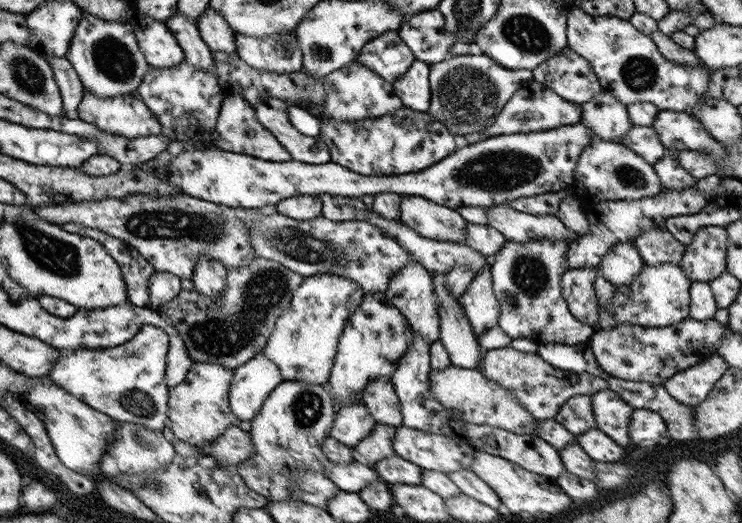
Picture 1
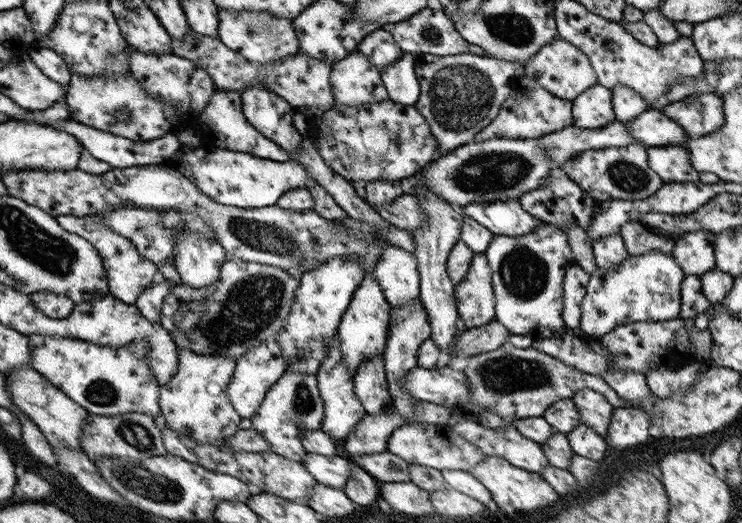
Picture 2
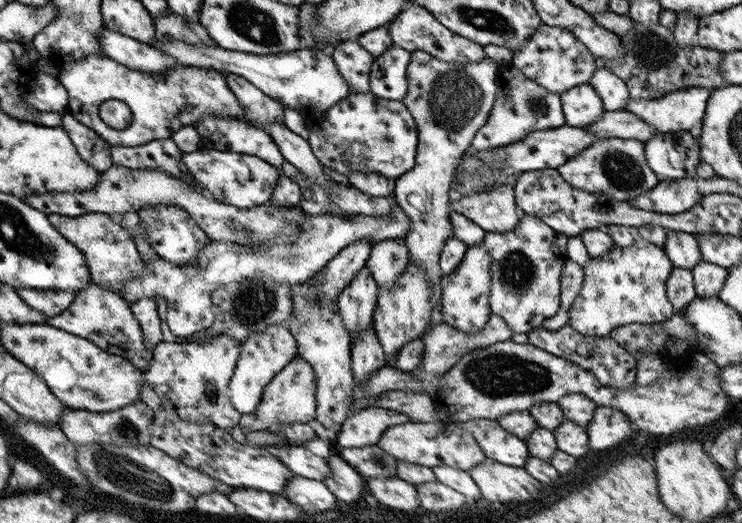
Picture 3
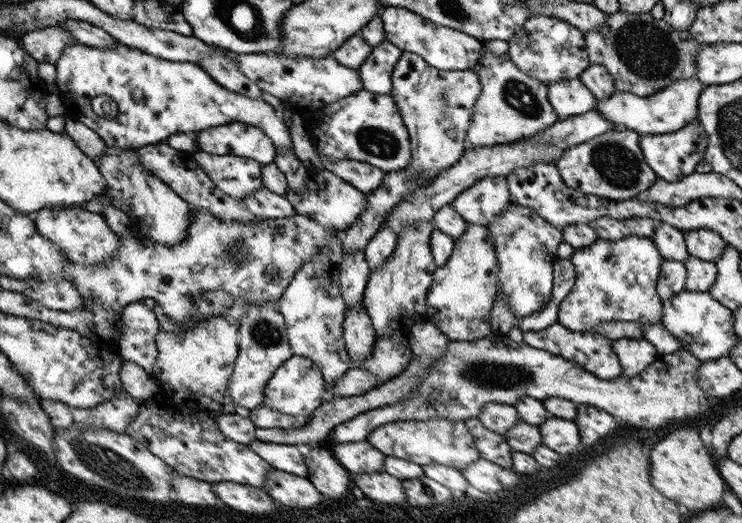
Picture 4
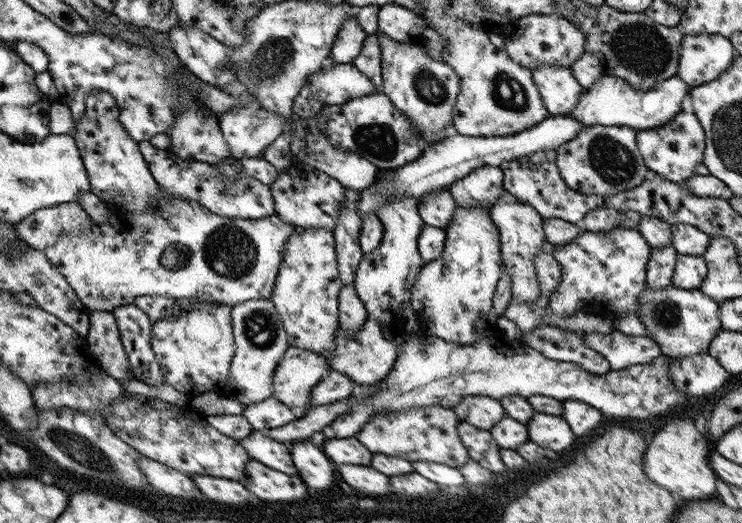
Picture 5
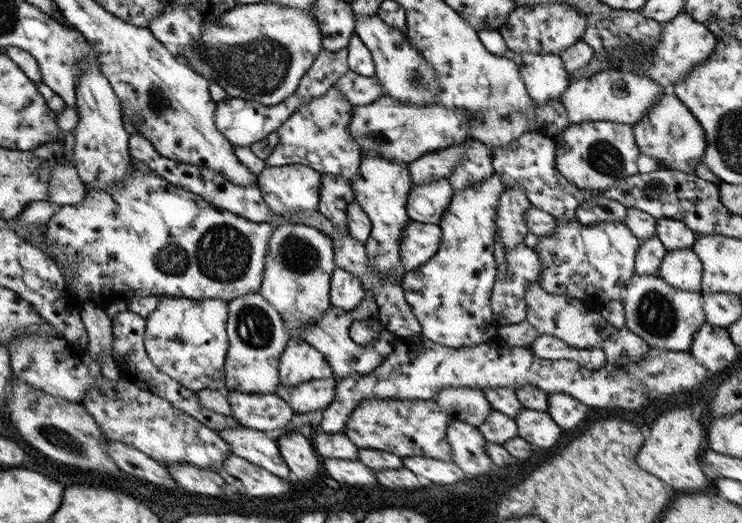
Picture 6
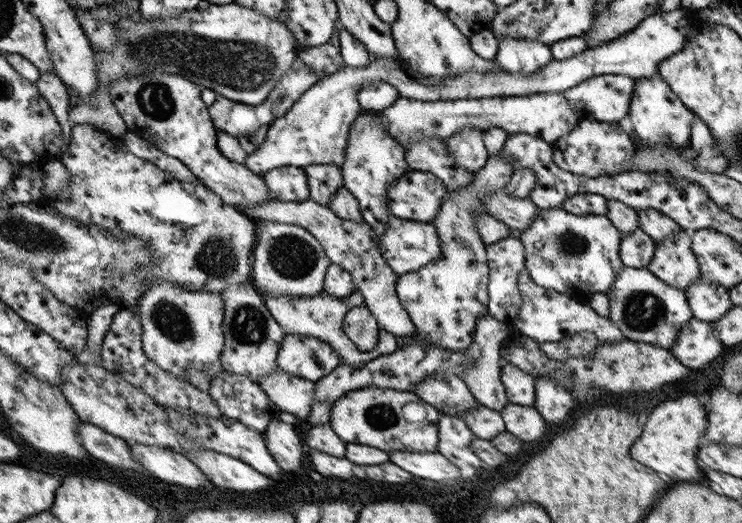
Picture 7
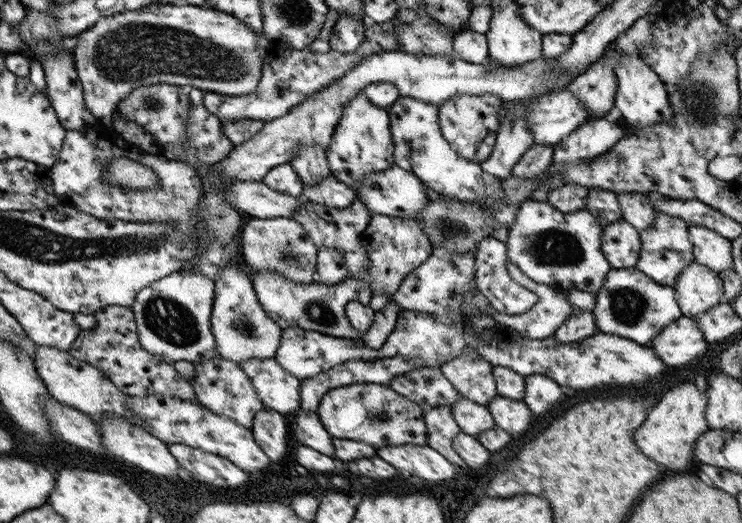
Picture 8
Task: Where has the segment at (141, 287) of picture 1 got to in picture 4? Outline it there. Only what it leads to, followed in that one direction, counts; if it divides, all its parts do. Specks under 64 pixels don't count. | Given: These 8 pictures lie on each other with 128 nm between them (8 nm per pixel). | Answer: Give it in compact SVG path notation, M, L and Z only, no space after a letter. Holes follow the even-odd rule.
M78 206L63 210L41 209L28 215L33 219L33 225L37 227L39 235L57 245L70 262L83 266L101 264L103 260L109 260L119 248L118 236L107 227L105 218L100 214L81 210Z

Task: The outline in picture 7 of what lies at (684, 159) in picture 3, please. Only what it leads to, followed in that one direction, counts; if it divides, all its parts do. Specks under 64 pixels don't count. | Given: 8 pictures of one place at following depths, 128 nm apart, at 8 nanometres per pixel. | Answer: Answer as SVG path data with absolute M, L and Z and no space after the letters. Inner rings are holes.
M659 76L633 79L633 94L627 110L629 124L633 134L647 142L647 146L671 146L671 148L687 148L691 142L693 116L691 111L675 96L675 93Z

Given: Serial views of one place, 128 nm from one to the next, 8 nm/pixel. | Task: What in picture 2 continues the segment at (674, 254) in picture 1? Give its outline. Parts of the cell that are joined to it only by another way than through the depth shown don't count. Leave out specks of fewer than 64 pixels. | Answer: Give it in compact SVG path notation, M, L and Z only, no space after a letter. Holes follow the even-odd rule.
M632 221L621 224L618 233L623 239L627 254L631 256L641 256L653 250L660 251L665 256L672 256L671 250L675 246L676 237L665 230Z

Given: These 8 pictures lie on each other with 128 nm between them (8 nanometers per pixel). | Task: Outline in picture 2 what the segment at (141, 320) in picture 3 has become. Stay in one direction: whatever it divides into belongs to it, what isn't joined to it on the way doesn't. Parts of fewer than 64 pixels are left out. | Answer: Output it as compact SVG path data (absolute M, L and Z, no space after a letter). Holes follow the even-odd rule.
M157 271L153 275L151 283L137 296L137 300L135 300L133 305L151 323L157 323L160 319L160 308L163 298L169 294L170 287L165 278Z

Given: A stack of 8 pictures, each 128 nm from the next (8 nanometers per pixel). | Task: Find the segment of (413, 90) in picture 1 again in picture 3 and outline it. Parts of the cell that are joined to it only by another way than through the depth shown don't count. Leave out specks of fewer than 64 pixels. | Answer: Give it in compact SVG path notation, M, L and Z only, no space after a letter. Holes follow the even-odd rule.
M393 44L383 54L373 57L371 70L367 74L367 88L376 97L400 101L407 94L405 68L410 52Z

